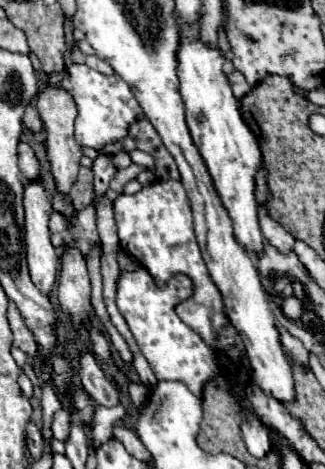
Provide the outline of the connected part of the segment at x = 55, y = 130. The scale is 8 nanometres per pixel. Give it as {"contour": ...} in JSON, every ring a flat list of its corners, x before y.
{"contour":[[52,73,52,75,48,77,48,87,46,87,42,93,38,93,36,107,38,107,38,113,40,113,42,121,44,121,46,133,48,133,48,143,46,143,46,147,48,147,48,161,50,161,50,165,52,165,52,167,50,167,50,169,52,169,52,177,54,177,54,181,56,181,56,191,66,197,68,205,72,205,70,199,68,199,68,193,70,193,70,187,76,183,78,169,80,169,80,159,82,159,82,151,80,151,80,147,78,147,76,141,74,141,76,103,72,101,72,95,70,95,70,93,66,93,66,91,62,91,62,89,56,87,56,83,58,83,60,79,64,79,64,75,66,75,66,73,62,73,62,75,60,75,60,73]]}

